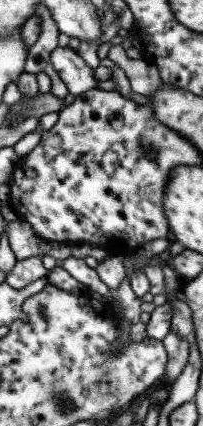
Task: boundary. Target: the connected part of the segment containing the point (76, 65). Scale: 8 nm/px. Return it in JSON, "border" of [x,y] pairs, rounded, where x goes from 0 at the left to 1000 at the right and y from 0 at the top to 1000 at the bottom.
{"border":[[[350,110],[271,113],[246,146],[271,171],[330,200],[340,221],[384,225],[409,216],[478,209],[483,188],[458,176],[458,162],[389,134],[379,120]]]}

